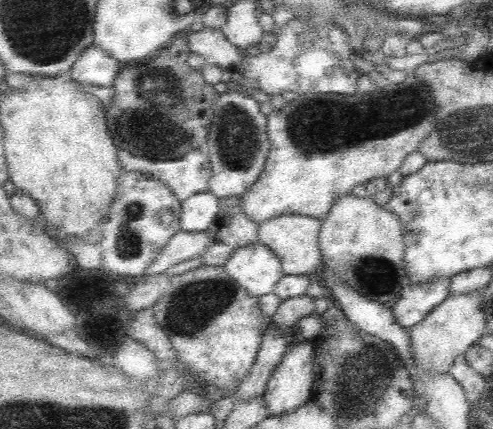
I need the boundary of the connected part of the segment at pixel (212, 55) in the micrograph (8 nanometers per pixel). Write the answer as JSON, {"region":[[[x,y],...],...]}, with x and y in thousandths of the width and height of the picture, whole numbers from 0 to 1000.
{"region":[[[414,63],[400,75],[381,72],[375,82],[385,119],[406,126],[418,147],[446,159],[475,159],[487,149],[495,121],[462,98],[450,70]]]}

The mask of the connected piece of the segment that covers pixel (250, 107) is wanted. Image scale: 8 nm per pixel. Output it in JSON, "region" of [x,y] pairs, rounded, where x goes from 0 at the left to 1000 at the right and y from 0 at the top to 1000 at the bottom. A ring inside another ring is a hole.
{"region":[[[454,214],[434,252],[434,280],[418,331],[424,368],[424,445],[444,466],[467,457],[487,457],[517,427],[533,399],[546,357],[548,329],[542,315],[542,277],[527,242],[507,219]]]}

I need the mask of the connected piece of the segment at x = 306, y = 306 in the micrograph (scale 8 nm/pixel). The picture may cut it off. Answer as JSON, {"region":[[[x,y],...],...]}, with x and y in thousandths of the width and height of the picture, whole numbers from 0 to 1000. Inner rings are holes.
{"region":[[[613,688],[574,699],[560,727],[546,741],[546,755],[562,765],[592,765],[617,739],[629,737],[639,727],[639,704],[635,695]]]}

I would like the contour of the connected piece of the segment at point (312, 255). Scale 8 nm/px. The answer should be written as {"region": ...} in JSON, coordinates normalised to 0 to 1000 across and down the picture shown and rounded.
{"region":[[[572,501],[535,513],[525,522],[521,562],[544,576],[570,611],[576,641],[617,643],[639,634],[653,611],[653,594],[645,573],[645,543],[651,513],[641,506],[613,501]]]}

